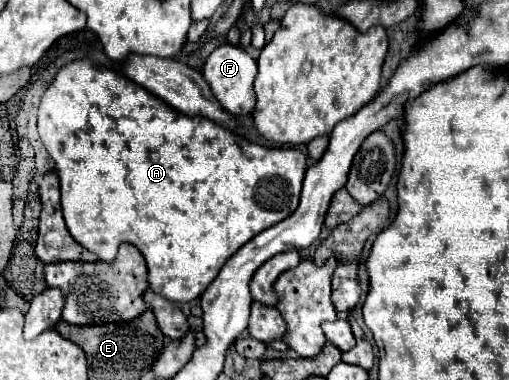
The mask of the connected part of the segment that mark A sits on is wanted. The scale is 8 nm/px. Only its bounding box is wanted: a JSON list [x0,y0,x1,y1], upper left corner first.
[37,59,307,303]

